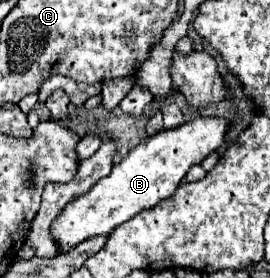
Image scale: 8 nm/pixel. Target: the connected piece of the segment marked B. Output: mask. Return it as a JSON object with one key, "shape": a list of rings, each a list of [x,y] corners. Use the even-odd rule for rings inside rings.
{"shape":[[[200,116],[172,130],[160,130],[158,134],[142,140],[128,156],[114,164],[110,176],[102,178],[88,194],[76,198],[64,208],[60,220],[52,224],[52,234],[60,240],[60,252],[68,252],[78,242],[92,236],[108,234],[122,222],[130,220],[138,212],[156,206],[162,198],[172,196],[180,180],[186,176],[190,166],[200,164],[208,154],[216,152],[230,130],[230,120],[218,116]]]}

